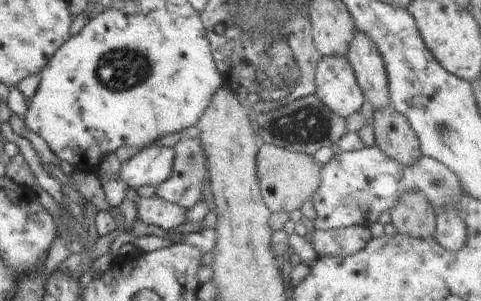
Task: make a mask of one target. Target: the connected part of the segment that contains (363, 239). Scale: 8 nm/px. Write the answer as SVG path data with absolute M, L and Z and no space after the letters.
M352 225L342 229L311 229L307 240L319 257L346 257L368 245L372 235L369 227Z

